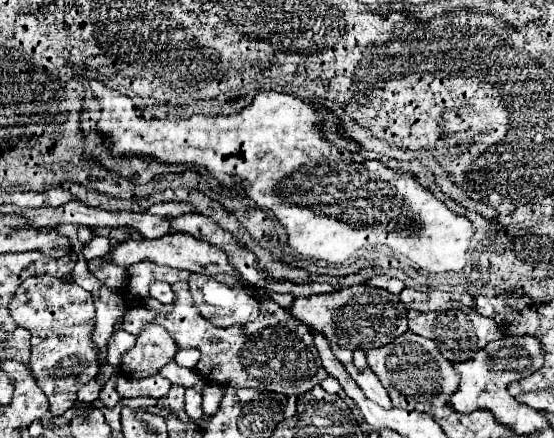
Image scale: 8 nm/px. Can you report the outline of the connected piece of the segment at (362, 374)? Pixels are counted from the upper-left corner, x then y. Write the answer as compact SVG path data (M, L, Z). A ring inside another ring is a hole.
M347 364L345 368L347 368L347 372L351 374L351 378L357 382L357 386L363 390L365 398L377 402L379 406L383 406L383 408L387 408L387 410L393 408L387 390L381 386L381 380L379 380L369 368L365 368L365 370L357 370L353 364Z

